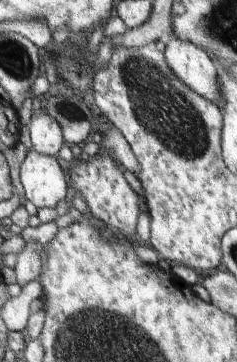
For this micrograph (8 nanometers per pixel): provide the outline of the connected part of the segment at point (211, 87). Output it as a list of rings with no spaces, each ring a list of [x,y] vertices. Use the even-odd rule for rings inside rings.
[[[171,37],[166,45],[165,60],[190,89],[211,102],[220,101],[221,84],[216,62],[202,48]]]

